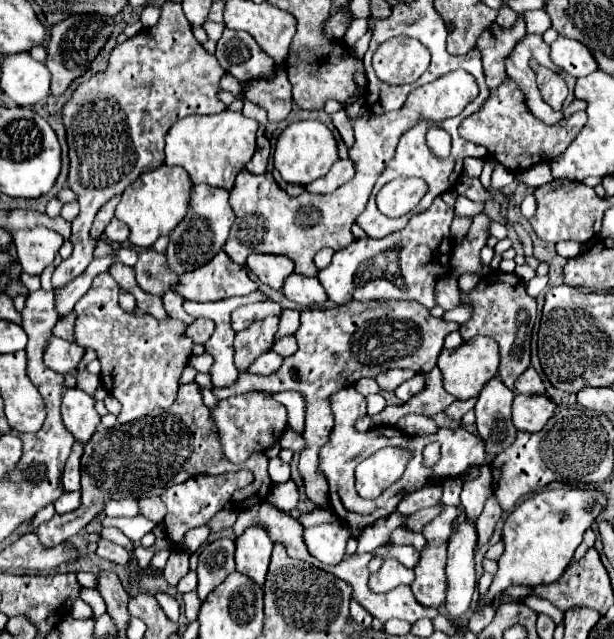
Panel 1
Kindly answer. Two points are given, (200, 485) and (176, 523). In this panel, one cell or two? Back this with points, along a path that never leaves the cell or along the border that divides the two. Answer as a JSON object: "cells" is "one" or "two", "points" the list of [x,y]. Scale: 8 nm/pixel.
{"cells":"one","points":[[188,499]]}

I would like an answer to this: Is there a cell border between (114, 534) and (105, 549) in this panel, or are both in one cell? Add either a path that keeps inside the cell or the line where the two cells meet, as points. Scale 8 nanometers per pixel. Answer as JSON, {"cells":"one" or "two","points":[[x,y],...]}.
{"cells":"two","points":[[100,535],[122,546],[130,553]]}

